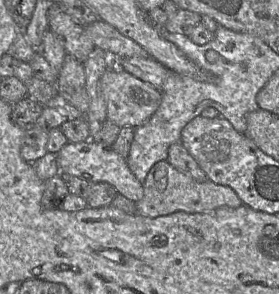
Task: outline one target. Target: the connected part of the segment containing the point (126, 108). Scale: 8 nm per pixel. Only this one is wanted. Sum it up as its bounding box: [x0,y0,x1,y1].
[101,67,162,128]

